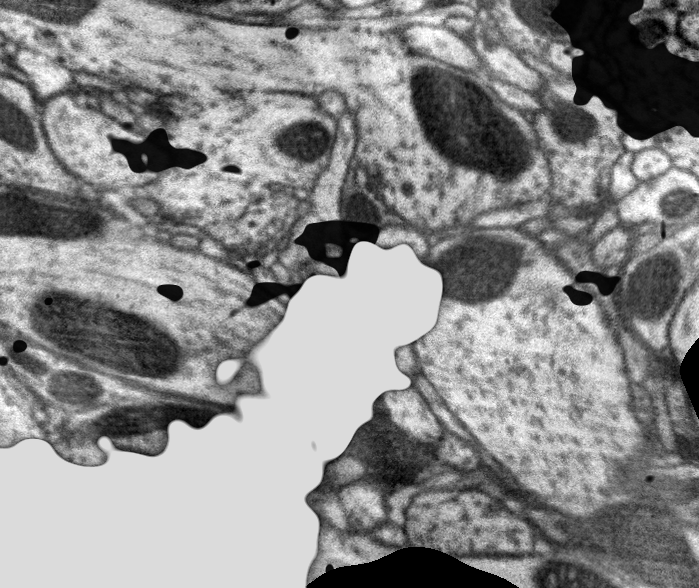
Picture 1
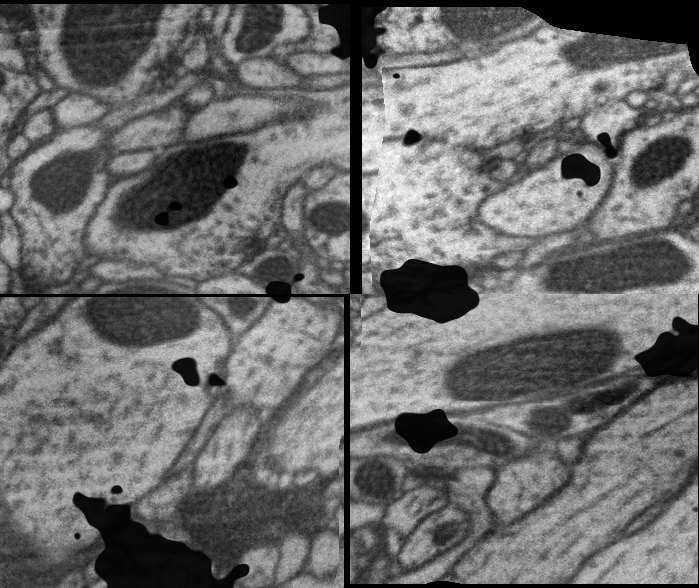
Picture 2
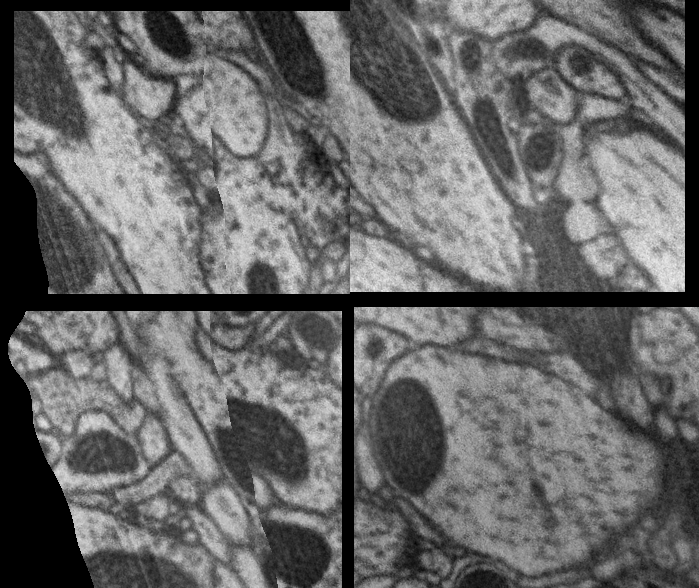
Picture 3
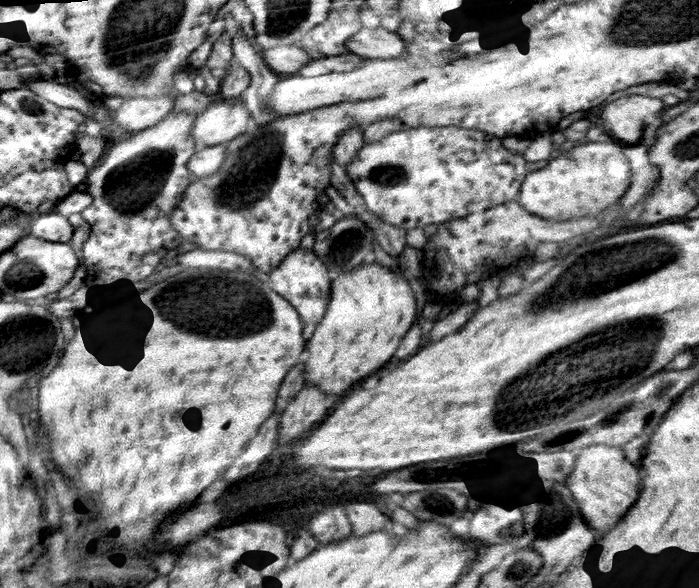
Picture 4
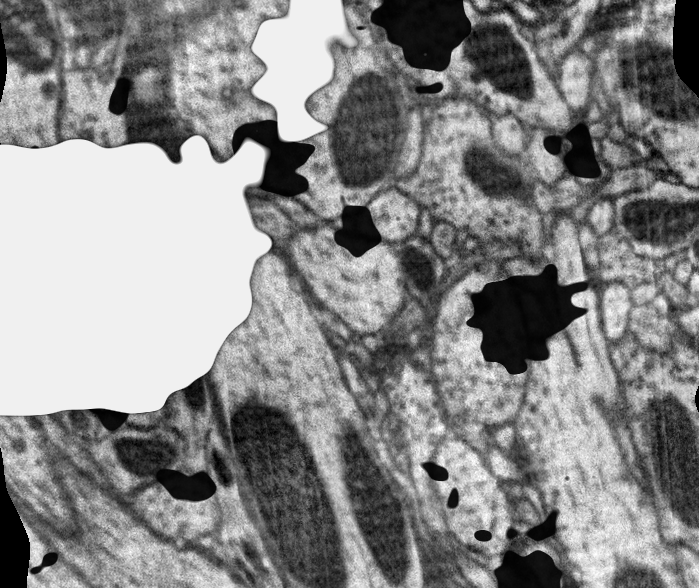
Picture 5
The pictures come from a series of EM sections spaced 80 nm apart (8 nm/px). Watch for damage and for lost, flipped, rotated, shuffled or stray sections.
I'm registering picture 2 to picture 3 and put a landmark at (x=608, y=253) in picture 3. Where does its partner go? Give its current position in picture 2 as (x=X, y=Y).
(x=260, y=566)

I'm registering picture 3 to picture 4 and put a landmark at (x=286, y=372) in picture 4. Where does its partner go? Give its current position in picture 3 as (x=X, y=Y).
(x=455, y=353)

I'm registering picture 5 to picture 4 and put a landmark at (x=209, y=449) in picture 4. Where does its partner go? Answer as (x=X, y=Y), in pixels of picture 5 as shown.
(x=213, y=120)

